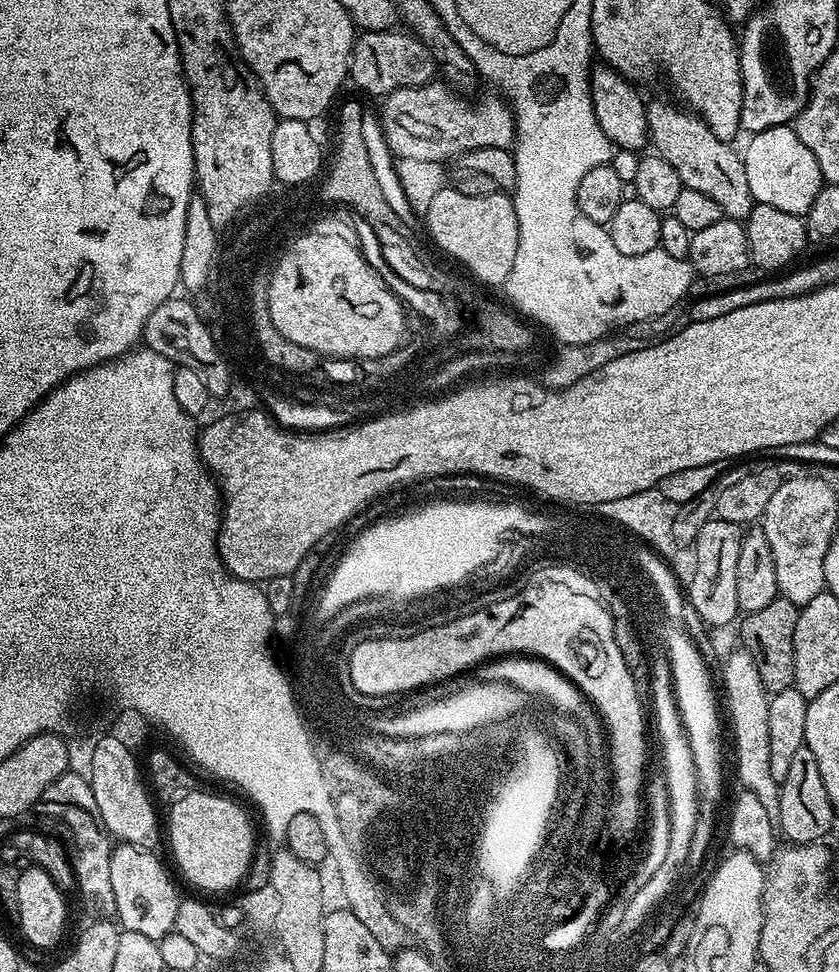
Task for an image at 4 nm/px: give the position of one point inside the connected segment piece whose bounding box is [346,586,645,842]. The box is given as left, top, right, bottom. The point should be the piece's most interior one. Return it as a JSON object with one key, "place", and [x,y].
{"place":[569,632]}

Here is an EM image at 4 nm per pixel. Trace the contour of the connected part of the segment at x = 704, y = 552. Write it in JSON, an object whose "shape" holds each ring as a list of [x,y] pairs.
{"shape":[[[711,518],[702,526],[699,535],[700,571],[690,585],[691,603],[706,625],[720,628],[732,624],[738,616],[738,550],[744,532],[739,524]]]}

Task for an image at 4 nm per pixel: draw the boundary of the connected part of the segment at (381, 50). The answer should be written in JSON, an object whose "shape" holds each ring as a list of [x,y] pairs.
{"shape":[[[404,30],[364,32],[357,35],[352,59],[348,61],[349,77],[353,81],[356,79],[356,84],[362,91],[373,92],[377,98],[387,96],[396,88],[427,84],[437,72],[436,59],[428,53],[428,47],[417,36]]]}

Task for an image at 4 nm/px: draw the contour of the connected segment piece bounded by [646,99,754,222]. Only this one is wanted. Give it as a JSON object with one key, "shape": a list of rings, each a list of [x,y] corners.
{"shape":[[[668,100],[647,101],[648,140],[656,147],[653,148],[655,155],[666,158],[666,162],[678,170],[678,178],[682,178],[686,188],[702,190],[702,194],[714,198],[727,219],[747,221],[754,201],[746,182],[743,155],[737,149],[735,152],[731,143],[718,138],[701,116],[680,108],[675,108]]]}

